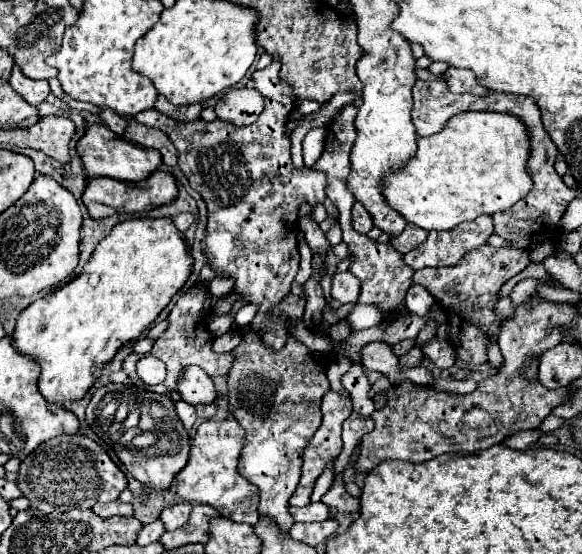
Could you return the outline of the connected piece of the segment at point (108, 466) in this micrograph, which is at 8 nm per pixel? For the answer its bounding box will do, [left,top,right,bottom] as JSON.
[16,435,128,513]

